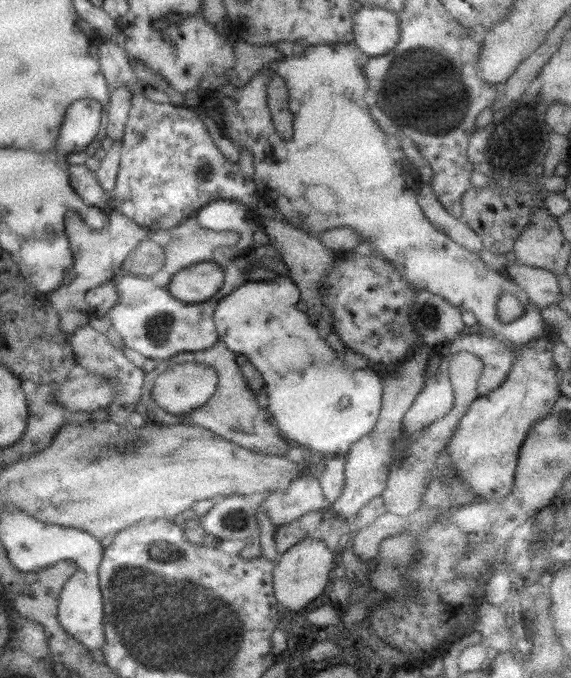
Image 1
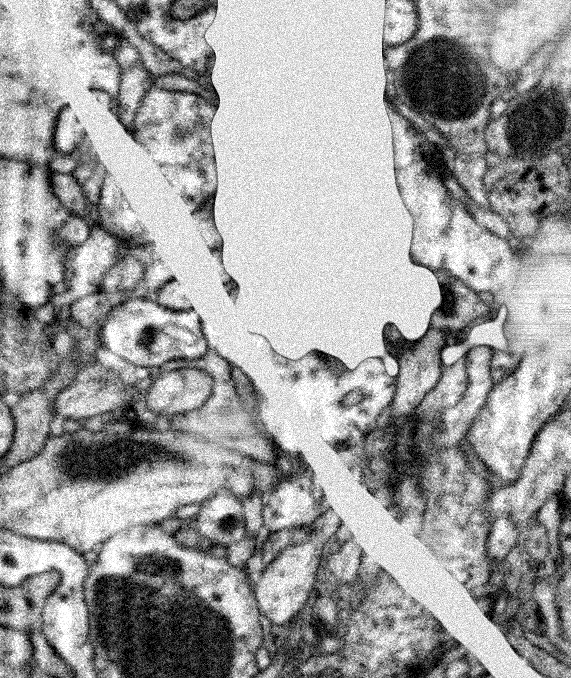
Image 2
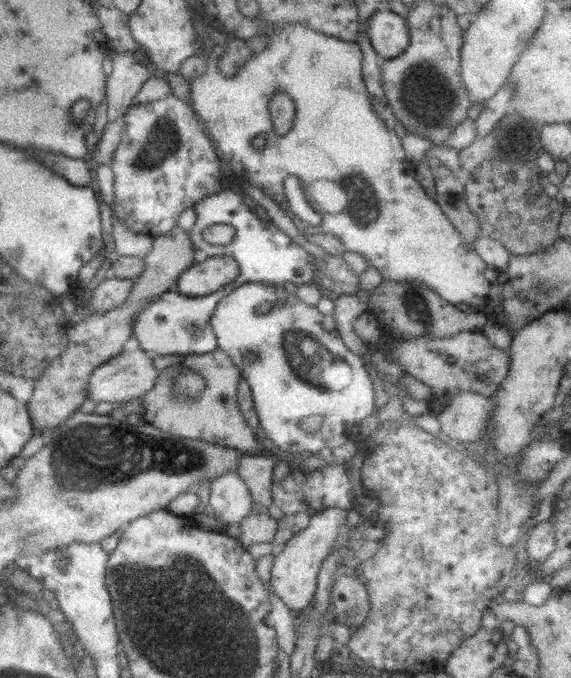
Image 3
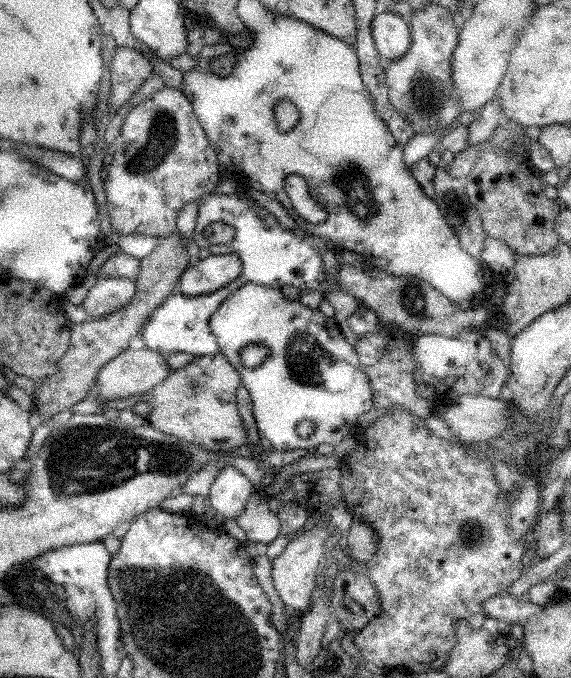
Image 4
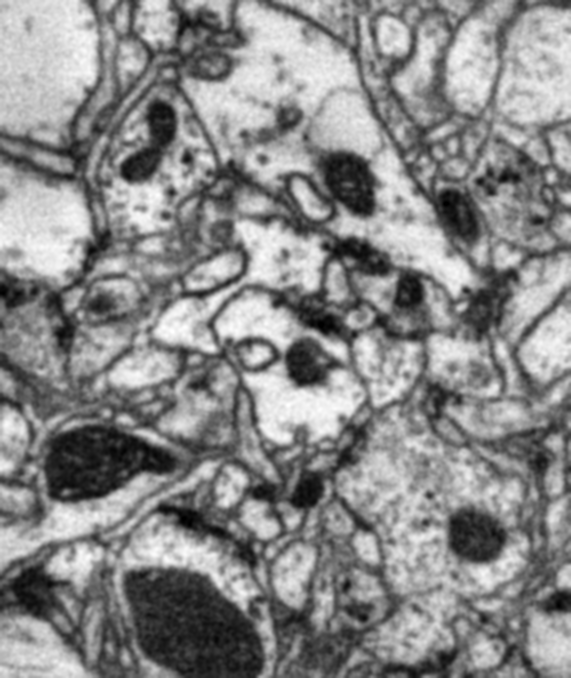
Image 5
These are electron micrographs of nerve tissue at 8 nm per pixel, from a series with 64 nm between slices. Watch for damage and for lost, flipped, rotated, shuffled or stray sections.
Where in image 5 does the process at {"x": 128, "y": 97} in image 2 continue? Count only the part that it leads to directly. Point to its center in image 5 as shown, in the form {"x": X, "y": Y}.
{"x": 133, "y": 58}

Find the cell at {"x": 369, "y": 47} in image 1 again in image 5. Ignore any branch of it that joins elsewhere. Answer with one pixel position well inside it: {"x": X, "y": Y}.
{"x": 394, "y": 38}

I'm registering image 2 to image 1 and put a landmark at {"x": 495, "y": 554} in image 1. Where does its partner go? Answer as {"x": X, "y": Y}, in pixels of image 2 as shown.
{"x": 506, "y": 545}

